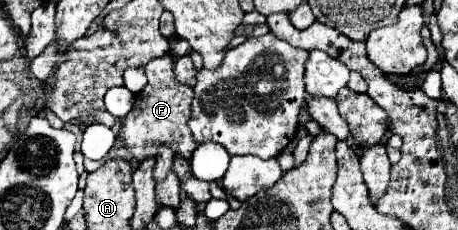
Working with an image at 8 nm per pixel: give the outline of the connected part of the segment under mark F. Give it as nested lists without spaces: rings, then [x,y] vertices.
[[[168,55],[156,57],[148,62],[144,67],[148,79],[144,87],[144,97],[136,97],[132,111],[124,117],[120,125],[118,139],[124,141],[124,147],[136,157],[138,163],[142,163],[146,157],[154,157],[156,149],[160,147],[158,143],[166,143],[166,147],[172,147],[174,141],[174,151],[186,159],[190,159],[194,149],[198,147],[194,145],[194,139],[190,137],[190,129],[186,125],[190,115],[190,103],[192,103],[192,87],[178,85],[174,81],[172,67],[174,61]]]

